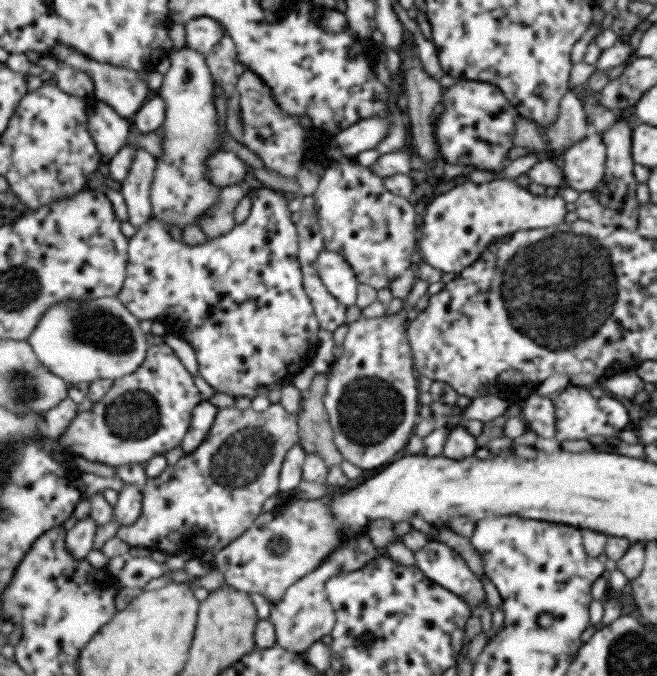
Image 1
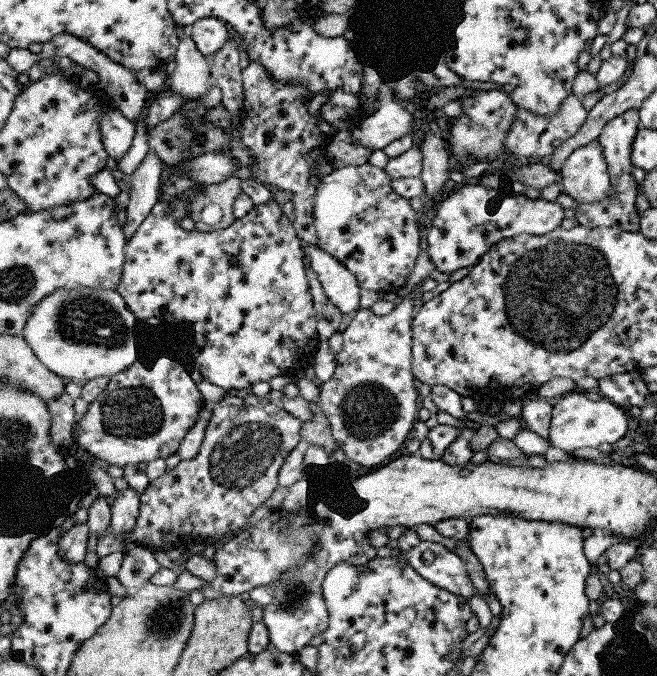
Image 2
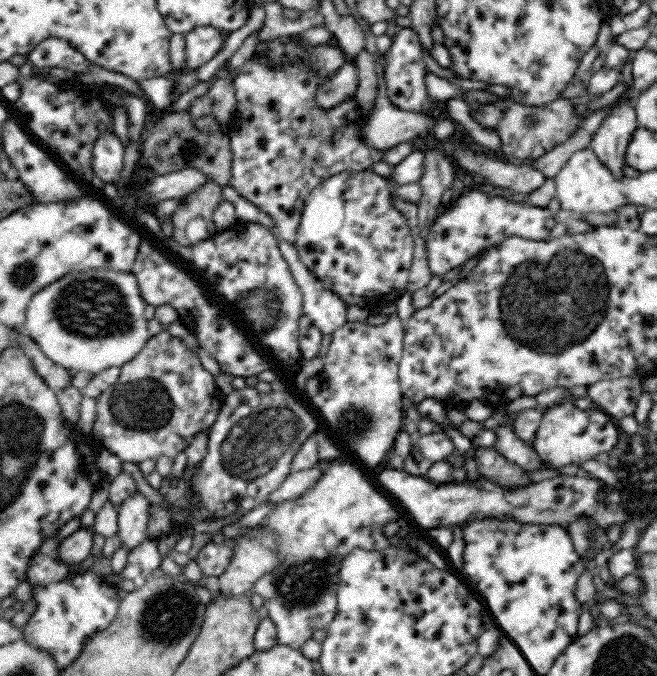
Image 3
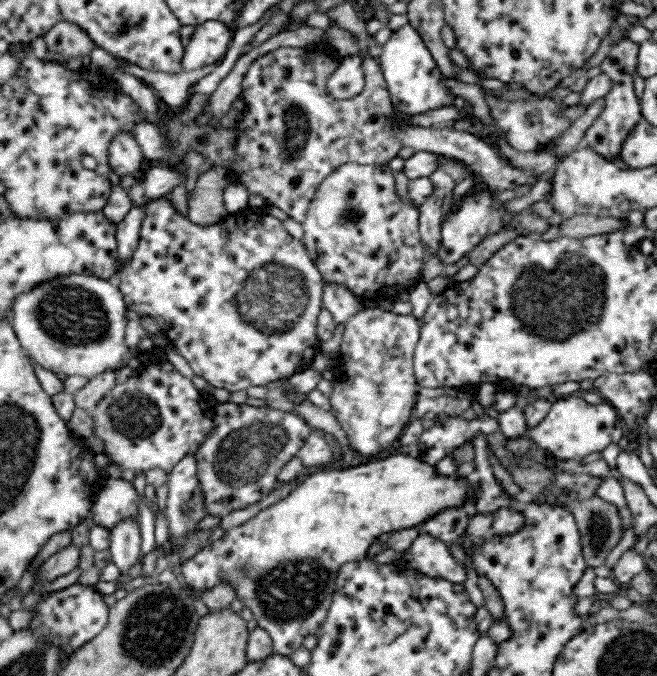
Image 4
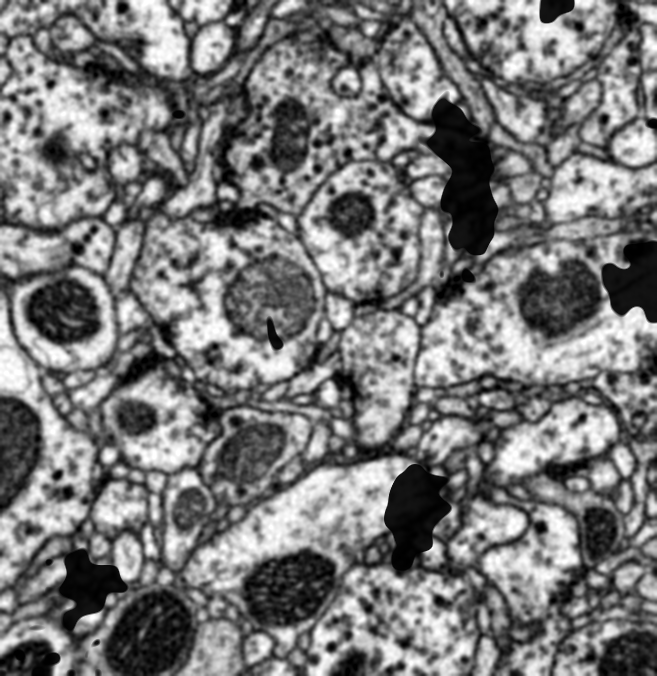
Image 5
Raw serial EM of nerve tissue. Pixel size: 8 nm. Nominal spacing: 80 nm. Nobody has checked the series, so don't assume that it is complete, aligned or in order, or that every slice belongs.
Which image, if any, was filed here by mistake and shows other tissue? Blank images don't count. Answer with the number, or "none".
none

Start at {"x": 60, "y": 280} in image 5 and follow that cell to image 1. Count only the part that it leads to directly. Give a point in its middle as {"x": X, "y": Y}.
{"x": 88, "y": 340}

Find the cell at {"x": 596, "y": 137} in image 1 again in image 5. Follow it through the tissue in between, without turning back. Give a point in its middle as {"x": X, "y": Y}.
{"x": 582, "y": 186}

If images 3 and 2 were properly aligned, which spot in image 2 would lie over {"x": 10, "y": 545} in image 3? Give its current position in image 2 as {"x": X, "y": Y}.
{"x": 4, "y": 551}

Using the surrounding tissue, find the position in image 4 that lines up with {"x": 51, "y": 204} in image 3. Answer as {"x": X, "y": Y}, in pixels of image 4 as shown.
{"x": 38, "y": 216}

